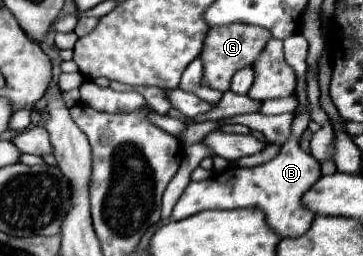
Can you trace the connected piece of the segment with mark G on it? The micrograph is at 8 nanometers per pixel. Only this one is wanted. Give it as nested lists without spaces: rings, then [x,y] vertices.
[[[233,23],[233,25],[211,27],[203,39],[203,51],[199,55],[199,59],[203,61],[203,85],[217,91],[227,91],[231,85],[231,77],[239,69],[251,67],[261,55],[261,49],[265,49],[269,39],[271,33],[267,33],[267,29],[261,29],[257,25]]]

